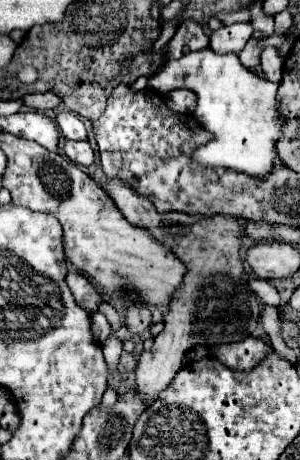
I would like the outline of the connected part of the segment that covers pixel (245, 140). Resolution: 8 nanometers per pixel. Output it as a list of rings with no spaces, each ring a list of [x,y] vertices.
[[[204,48],[198,52],[188,52],[180,60],[168,60],[166,66],[148,80],[148,88],[161,94],[185,88],[194,90],[194,94],[198,96],[198,108],[196,108],[194,116],[208,132],[214,134],[214,140],[208,142],[206,146],[200,146],[198,150],[194,150],[192,160],[206,164],[206,166],[234,168],[234,170],[246,172],[250,176],[266,176],[270,172],[272,160],[276,158],[274,146],[276,146],[276,140],[282,136],[282,124],[284,124],[280,120],[278,100],[276,100],[278,84],[252,74],[248,68],[244,68],[240,64],[238,54],[216,54],[210,48]]]

